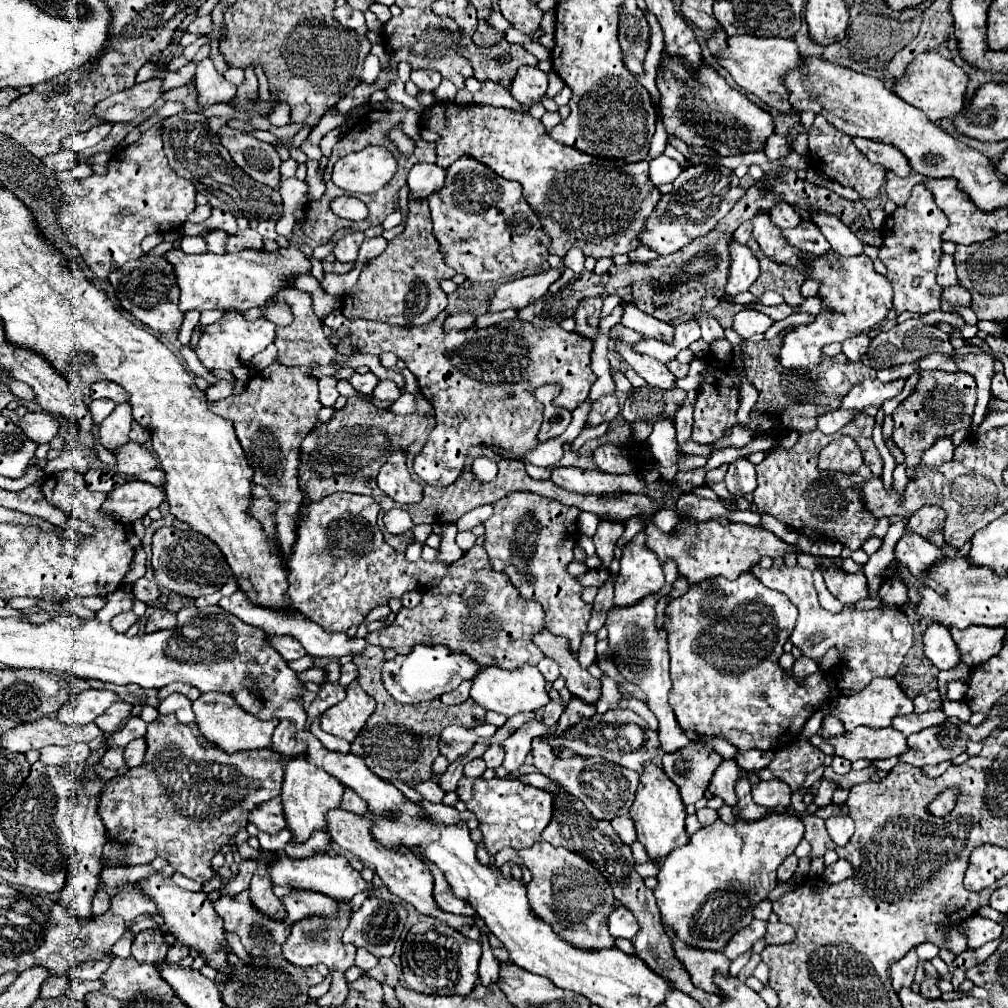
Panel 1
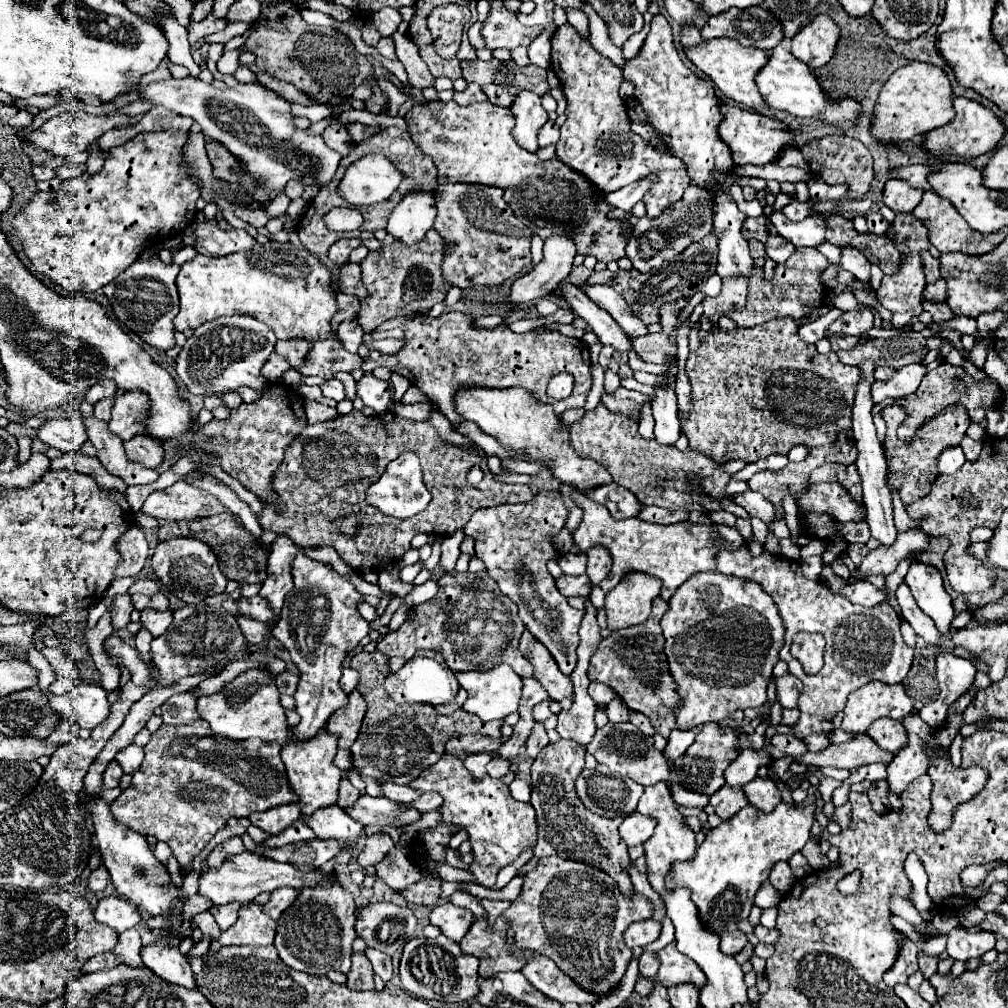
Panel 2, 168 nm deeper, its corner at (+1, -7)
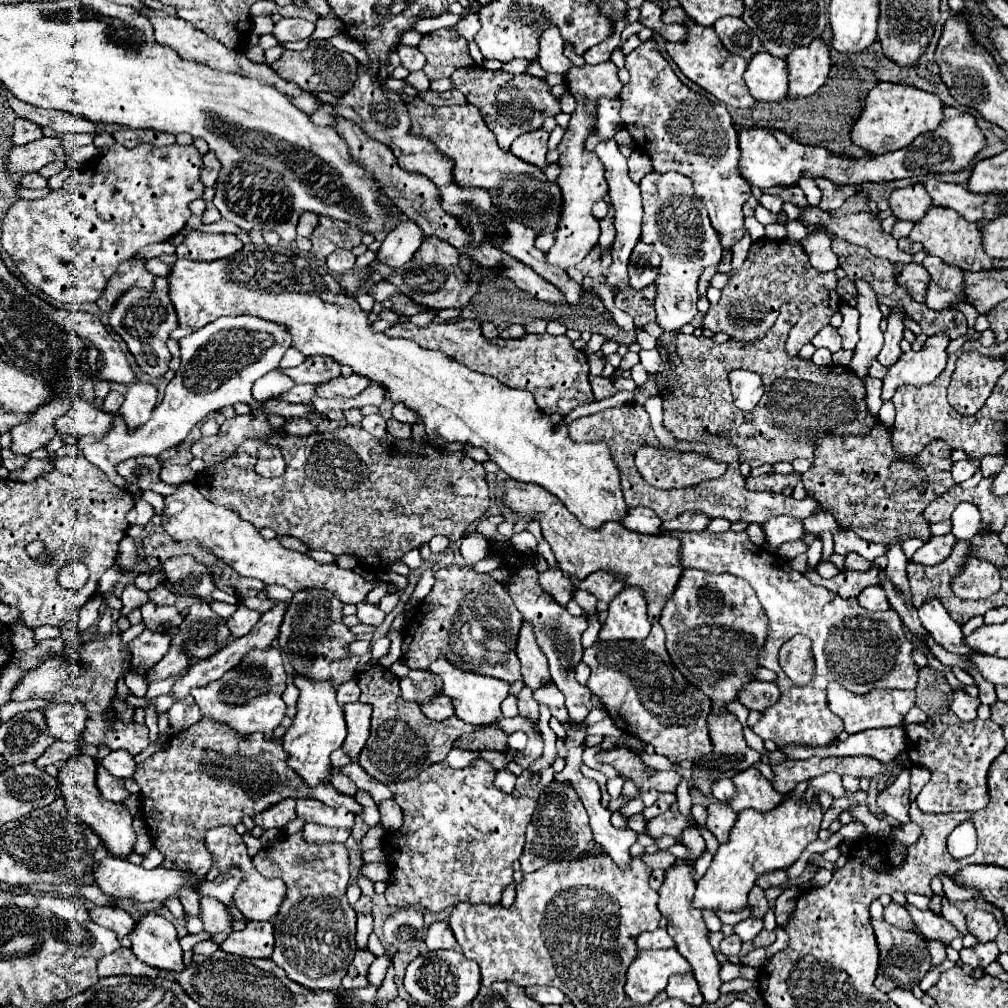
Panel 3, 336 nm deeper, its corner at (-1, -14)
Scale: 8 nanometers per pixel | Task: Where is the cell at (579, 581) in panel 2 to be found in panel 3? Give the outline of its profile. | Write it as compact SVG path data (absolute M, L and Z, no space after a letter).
M549 568L543 574L539 574L541 588L549 592L561 606L565 606L573 598L573 582L559 570L559 568Z

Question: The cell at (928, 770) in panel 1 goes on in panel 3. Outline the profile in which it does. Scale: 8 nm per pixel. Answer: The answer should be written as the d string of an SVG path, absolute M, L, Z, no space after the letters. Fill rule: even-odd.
M947 712L929 716L925 724L907 724L905 736L909 760L931 770L929 784L917 796L917 806L923 812L975 812L987 806L987 770L1007 746L1001 726L979 718L975 722L961 722L953 712ZM973 780L981 780L981 786Z

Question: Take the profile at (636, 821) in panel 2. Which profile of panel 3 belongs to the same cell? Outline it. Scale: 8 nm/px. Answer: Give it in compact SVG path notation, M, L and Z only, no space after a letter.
M663 812L661 816L653 818L647 822L647 834L651 838L659 838L663 834L669 834L669 836L675 836L679 838L683 834L685 828L691 828L691 826L697 826L695 818L693 816L685 816L681 812Z

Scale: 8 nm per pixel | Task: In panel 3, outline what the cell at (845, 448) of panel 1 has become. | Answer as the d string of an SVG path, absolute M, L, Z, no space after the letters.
M875 424L871 434L867 436L823 436L815 444L815 460L813 466L801 476L803 486L811 490L821 504L821 508L837 520L837 524L845 530L853 530L867 542L879 544L893 544L893 540L907 540L907 538L921 538L929 542L929 522L923 518L923 510L935 500L949 492L955 486L951 478L951 448L943 440L931 442L921 454L917 456L901 456L893 450L891 438L881 424Z

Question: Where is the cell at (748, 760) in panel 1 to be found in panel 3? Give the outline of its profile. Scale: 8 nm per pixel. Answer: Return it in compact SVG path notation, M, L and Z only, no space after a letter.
M729 778L717 780L717 784L713 784L713 788L711 788L711 796L717 798L719 802L727 802L735 796L735 784Z

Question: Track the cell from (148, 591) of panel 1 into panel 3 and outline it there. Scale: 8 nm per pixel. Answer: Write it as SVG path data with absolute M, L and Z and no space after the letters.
M158 566L153 571L147 571L138 575L135 579L135 585L140 590L145 590L146 592L149 592L149 590L153 590L153 588L156 588L165 580L165 572L163 572L163 568L161 568L161 566Z

